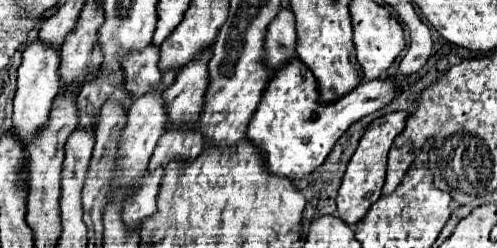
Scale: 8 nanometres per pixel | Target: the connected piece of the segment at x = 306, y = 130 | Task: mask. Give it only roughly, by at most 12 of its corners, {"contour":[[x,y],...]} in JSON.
{"contour":[[294,55],[268,81],[248,139],[270,173],[300,179],[398,81],[322,105]]}

